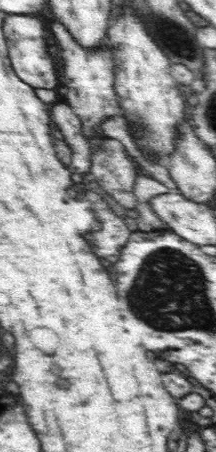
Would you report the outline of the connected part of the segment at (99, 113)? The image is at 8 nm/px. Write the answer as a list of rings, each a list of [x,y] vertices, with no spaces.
[[[52,20],[50,23],[52,37],[55,37],[59,44],[59,56],[61,56],[61,84],[67,86],[65,102],[71,106],[73,112],[77,114],[82,122],[82,133],[87,139],[101,137],[99,134],[99,124],[111,116],[123,115],[123,109],[119,105],[119,97],[115,93],[114,87],[114,60],[112,57],[112,48],[105,44],[99,50],[85,50],[78,45],[71,32],[60,24],[58,20]]]

